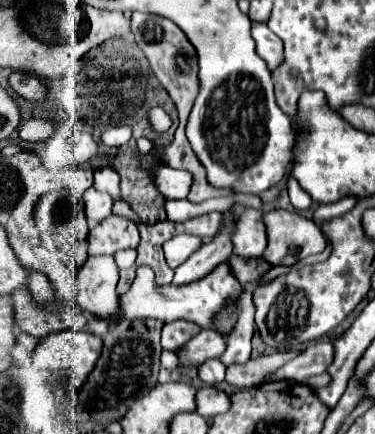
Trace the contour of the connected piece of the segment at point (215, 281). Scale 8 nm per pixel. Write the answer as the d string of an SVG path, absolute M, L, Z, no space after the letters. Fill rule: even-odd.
M222 263L210 275L206 275L190 285L180 285L180 287L176 287L176 285L160 287L160 285L156 285L154 273L150 267L138 267L132 287L120 297L120 315L122 317L116 317L116 323L128 321L128 319L144 319L144 317L160 319L164 323L176 321L176 319L186 319L186 321L194 321L202 329L210 329L214 313L222 309L222 305L228 297L238 299L240 291L242 291L242 285L232 275L228 263Z

